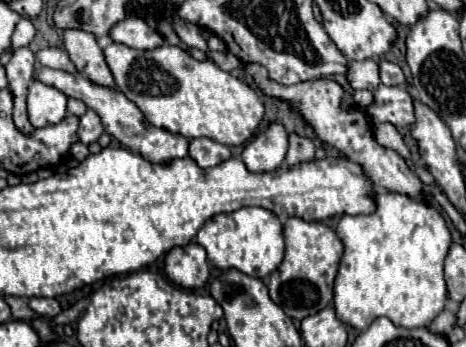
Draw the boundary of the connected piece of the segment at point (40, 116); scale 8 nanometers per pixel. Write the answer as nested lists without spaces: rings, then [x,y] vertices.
[[[33,82],[27,94],[27,114],[33,128],[45,128],[59,124],[67,112],[67,96],[57,88],[49,88],[41,82]]]

